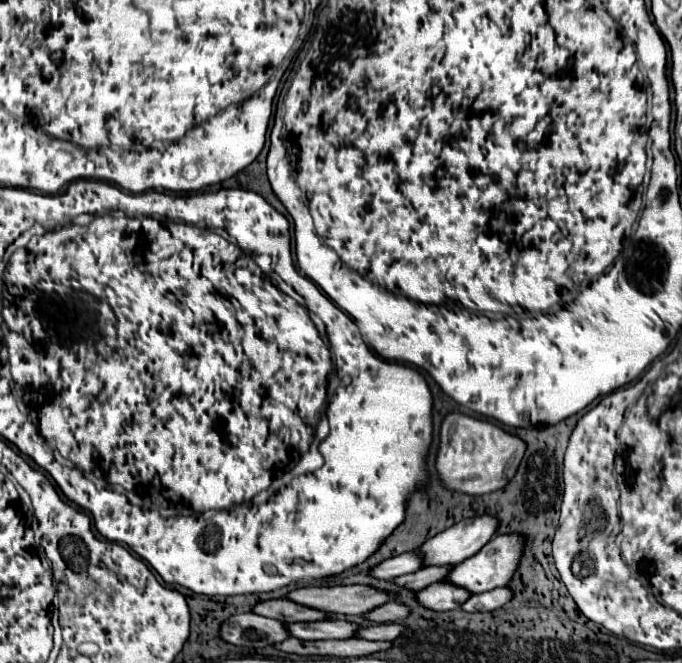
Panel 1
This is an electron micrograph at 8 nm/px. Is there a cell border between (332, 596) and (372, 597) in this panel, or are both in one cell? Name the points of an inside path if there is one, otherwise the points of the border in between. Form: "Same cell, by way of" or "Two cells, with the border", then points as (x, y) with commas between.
Same cell, by way of (352, 600)

